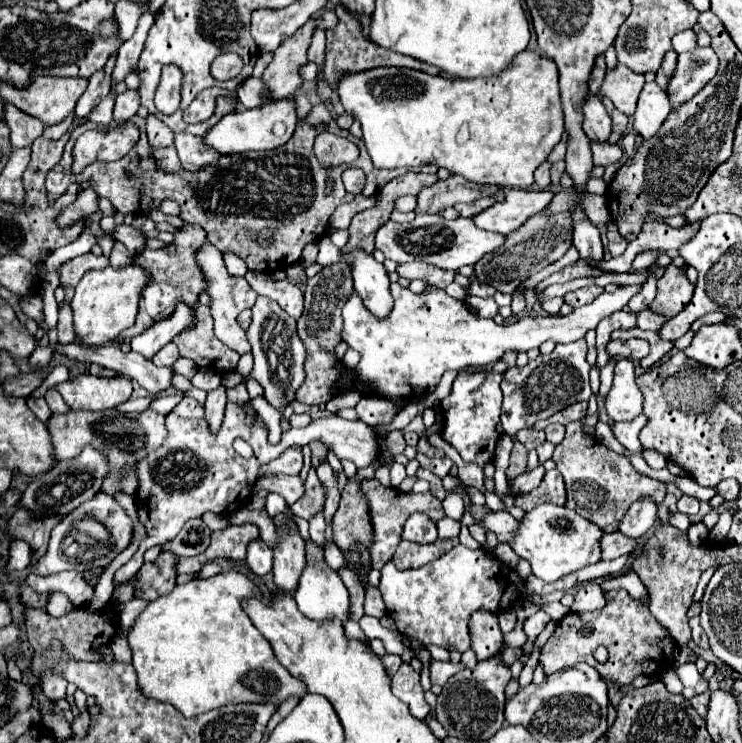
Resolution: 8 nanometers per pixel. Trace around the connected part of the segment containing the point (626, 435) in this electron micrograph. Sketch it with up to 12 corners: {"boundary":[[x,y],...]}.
{"boundary":[[644,414],[632,422],[612,426],[616,440],[630,452],[640,454],[640,428],[648,422]]}

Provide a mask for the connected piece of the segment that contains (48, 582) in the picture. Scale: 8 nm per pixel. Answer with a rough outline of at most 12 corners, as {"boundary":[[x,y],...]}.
{"boundary":[[78,572],[28,574],[40,594],[66,594],[74,607],[90,602],[94,590]]}

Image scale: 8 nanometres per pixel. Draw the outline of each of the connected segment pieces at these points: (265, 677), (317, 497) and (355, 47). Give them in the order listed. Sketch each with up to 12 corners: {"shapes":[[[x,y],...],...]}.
{"shapes":[[[236,570],[176,584],[126,634],[140,692],[186,718],[306,688]],[[310,468],[306,494],[292,512],[306,522],[324,508],[324,488]],[[336,6],[338,26],[326,30],[322,68],[332,90],[344,72],[436,66],[372,44],[360,22]]]}

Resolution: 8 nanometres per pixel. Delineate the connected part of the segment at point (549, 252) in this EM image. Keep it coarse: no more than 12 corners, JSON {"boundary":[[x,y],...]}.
{"boundary":[[570,212],[536,214],[474,264],[498,292],[562,258],[572,246]]}

